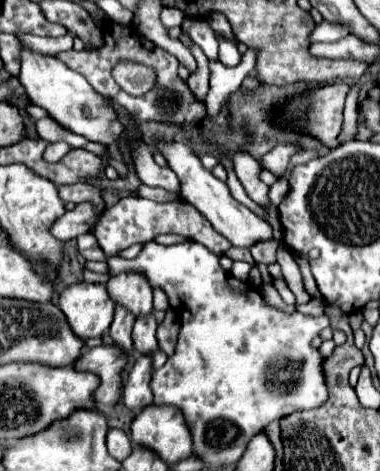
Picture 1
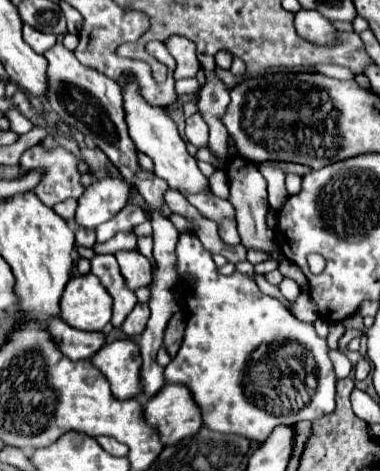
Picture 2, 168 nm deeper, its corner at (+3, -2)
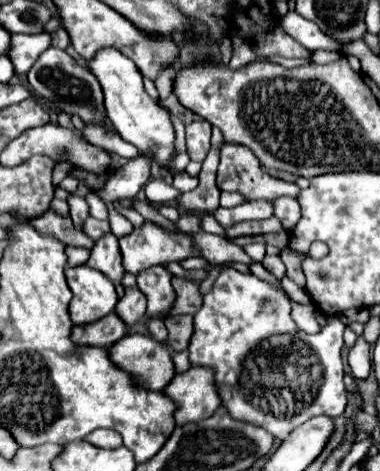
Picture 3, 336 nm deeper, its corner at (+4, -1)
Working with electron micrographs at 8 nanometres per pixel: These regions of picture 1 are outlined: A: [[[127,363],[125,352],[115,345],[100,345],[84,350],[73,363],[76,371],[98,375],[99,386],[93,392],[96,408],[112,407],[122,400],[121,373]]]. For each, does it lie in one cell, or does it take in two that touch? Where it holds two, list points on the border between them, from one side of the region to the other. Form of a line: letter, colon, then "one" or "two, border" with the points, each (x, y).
A: one

